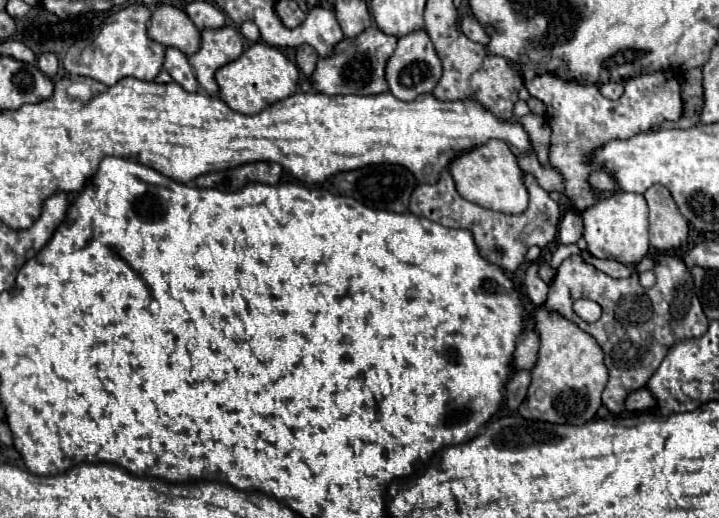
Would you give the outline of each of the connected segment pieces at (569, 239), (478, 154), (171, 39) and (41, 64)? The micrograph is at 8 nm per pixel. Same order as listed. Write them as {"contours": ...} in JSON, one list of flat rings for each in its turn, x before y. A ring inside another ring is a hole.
{"contours":[[[566,211,558,227,560,243,576,243,582,237,582,217,578,211]],[[490,139,484,145,476,145,456,155,448,165,458,193,482,207,490,207,502,213,522,213,528,207,528,191,522,183,522,171,508,145,500,139]],[[168,3,154,7,148,35,156,43,176,47,186,55,192,55,200,47,200,31,196,29,196,25,182,9]],[[52,52,43,53,38,57,38,68,50,78,56,76,59,69,59,61,56,55]]]}

